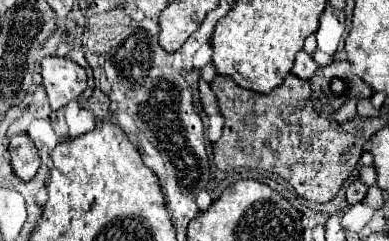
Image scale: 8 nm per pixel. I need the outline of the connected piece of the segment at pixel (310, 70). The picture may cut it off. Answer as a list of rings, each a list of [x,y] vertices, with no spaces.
[[[301,50],[299,54],[297,54],[297,58],[295,58],[295,66],[293,66],[293,74],[295,76],[299,76],[299,78],[311,78],[313,74],[315,74],[315,70],[319,68],[319,64],[313,60],[313,56],[311,54],[307,54],[305,50]]]

